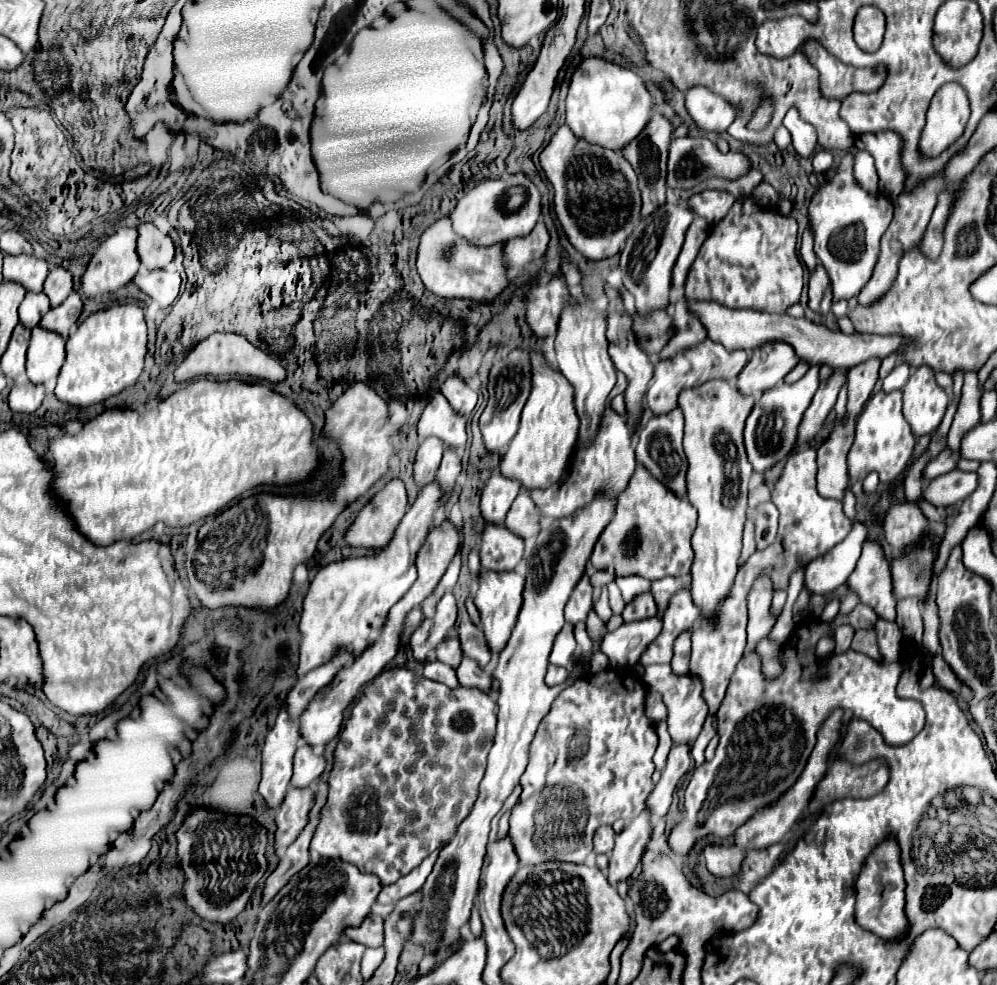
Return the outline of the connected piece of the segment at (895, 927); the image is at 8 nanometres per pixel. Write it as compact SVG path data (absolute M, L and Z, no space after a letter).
M893 838L879 844L873 850L873 854L867 858L861 876L857 880L855 920L865 930L883 936L883 940L901 938L909 928L909 920L905 916L905 880L903 880L903 868L897 850L899 848Z

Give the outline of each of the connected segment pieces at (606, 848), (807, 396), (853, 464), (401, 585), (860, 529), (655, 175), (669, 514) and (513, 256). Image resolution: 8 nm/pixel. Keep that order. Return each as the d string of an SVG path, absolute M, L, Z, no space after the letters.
M601 826L593 838L593 852L595 854L609 854L615 844L615 832L611 826Z
M819 364L809 366L807 374L799 382L795 382L791 386L779 384L777 388L771 388L753 406L751 414L747 416L743 434L745 434L747 456L749 456L749 462L755 472L763 474L765 470L769 470L775 462L783 460L793 450L795 440L797 440L797 426L799 426L803 412L809 406L817 386L819 386L819 368L821 368Z
M901 390L895 392L877 392L869 398L869 402L865 404L863 412L857 418L857 432L855 432L855 442L849 450L849 476L851 482L855 480L863 480L869 472L877 472L879 480L883 484L889 484L891 480L895 480L903 468L907 466L909 458L913 456L913 448L915 448L915 436L909 428L909 424L903 418L901 412Z
M433 480L419 492L411 510L397 526L393 542L385 550L369 556L331 562L329 566L317 572L303 600L303 614L299 622L301 642L299 642L297 680L303 678L309 670L327 664L345 646L363 642L371 634L381 632L391 606L399 602L407 592L407 588L411 588L413 582L417 580L415 556L433 526L435 512L445 504L447 494L441 490L441 484Z
M857 522L839 546L829 550L825 556L819 556L817 560L811 560L805 566L803 590L809 594L831 596L839 586L843 586L859 560L865 536L867 528Z
M653 112L649 124L645 126L645 132L641 132L641 136L637 136L637 140L629 142L629 146L623 148L625 160L633 166L633 170L639 176L639 188L641 188L641 196L643 196L641 216L649 216L657 206L661 206L665 202L665 190L667 190L665 174L667 174L669 140L671 140L671 122L667 122L667 118L661 112Z
M637 464L627 490L621 492L617 512L597 540L591 564L595 570L605 570L619 576L643 576L647 580L661 580L665 576L687 576L693 564L691 534L695 530L697 510L687 498L677 498L673 492Z
M537 222L537 226L527 236L513 238L513 240L507 240L503 244L505 262L511 270L519 270L533 260L543 258L543 254L547 250L547 244L549 244L547 228L545 228L543 222Z

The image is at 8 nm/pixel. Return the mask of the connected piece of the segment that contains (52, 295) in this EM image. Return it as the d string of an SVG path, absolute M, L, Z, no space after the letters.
M53 268L45 280L45 290L43 290L49 300L51 308L59 306L71 292L73 292L73 276L65 268Z

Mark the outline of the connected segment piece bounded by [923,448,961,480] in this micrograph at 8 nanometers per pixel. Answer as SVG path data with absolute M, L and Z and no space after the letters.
M945 448L935 460L929 462L929 466L925 468L925 478L927 480L933 480L935 476L939 474L945 474L945 472L951 472L957 468L957 462L961 460L961 454L959 452L951 452L949 448Z

